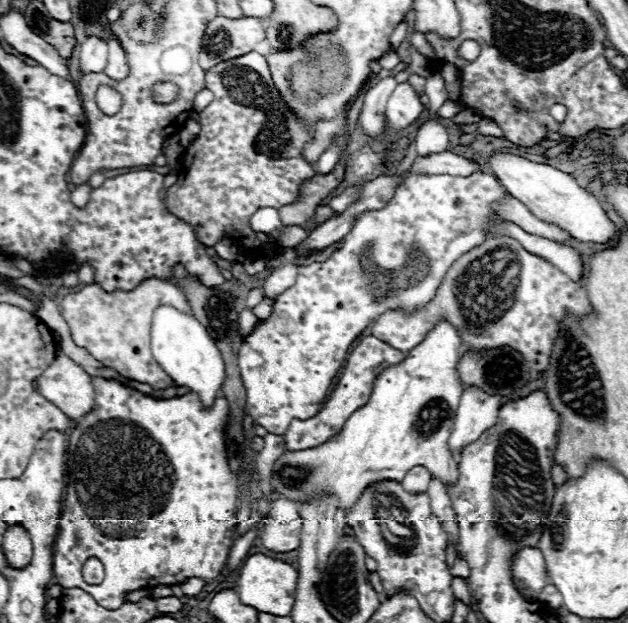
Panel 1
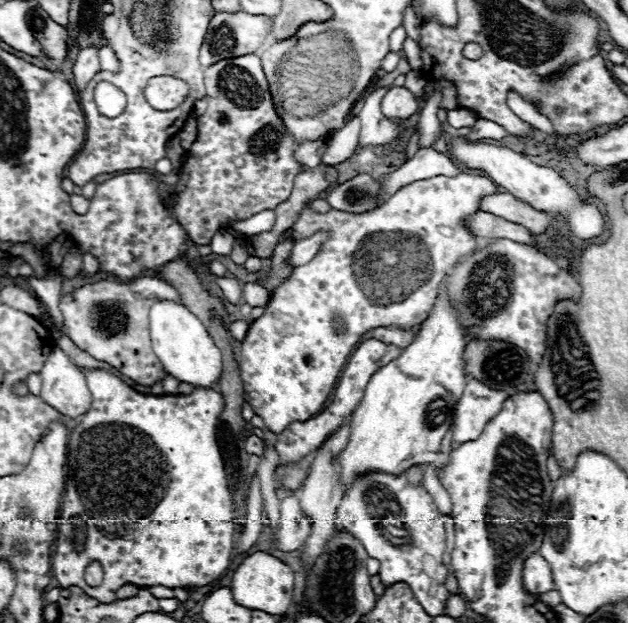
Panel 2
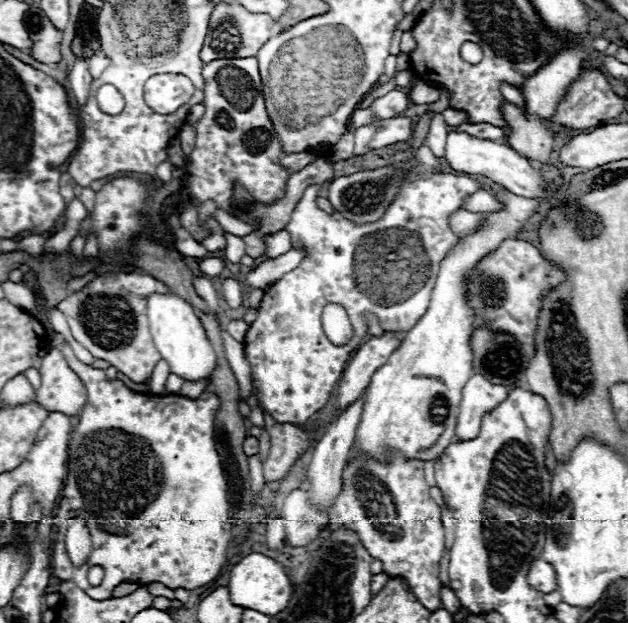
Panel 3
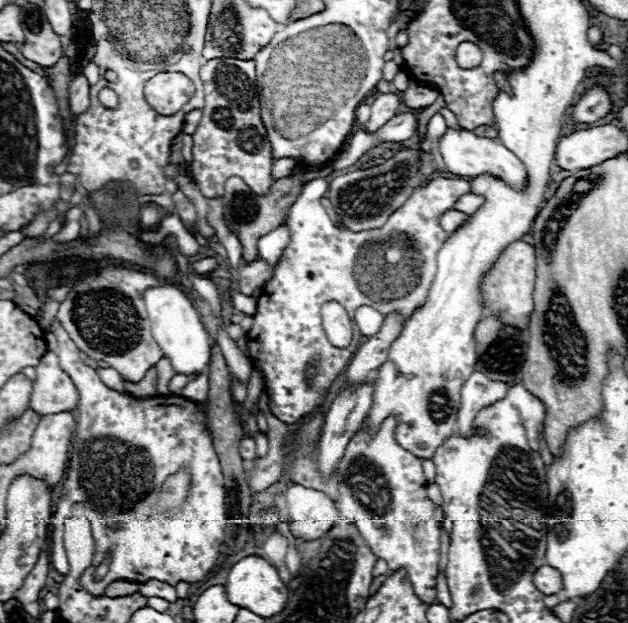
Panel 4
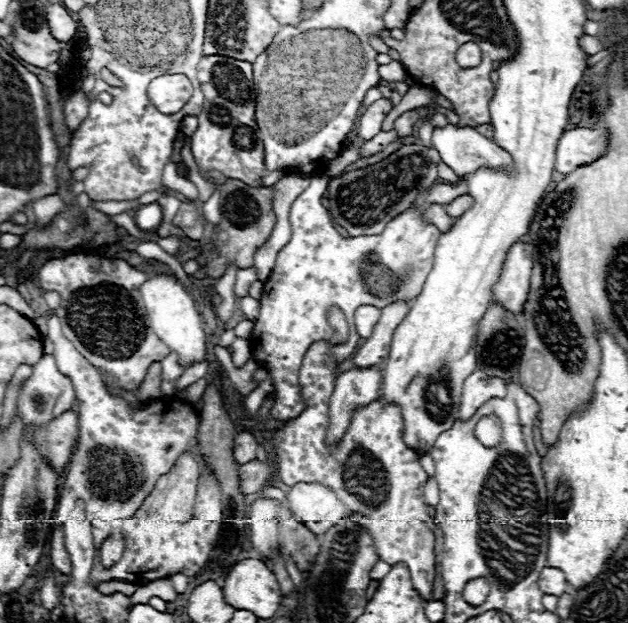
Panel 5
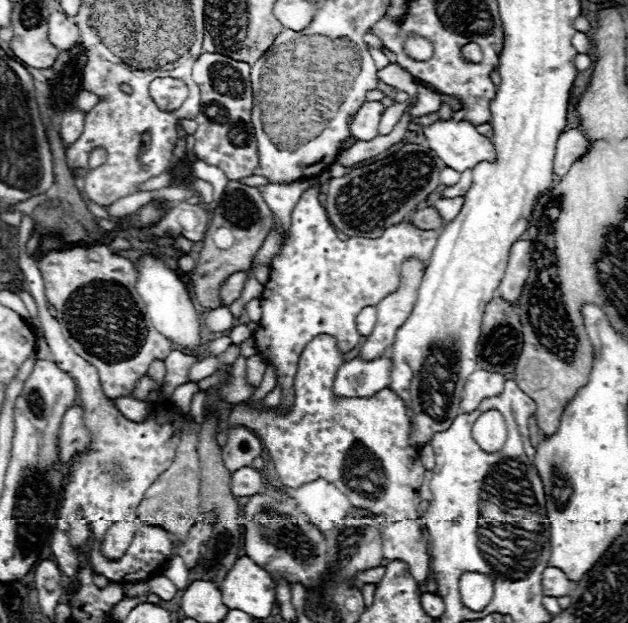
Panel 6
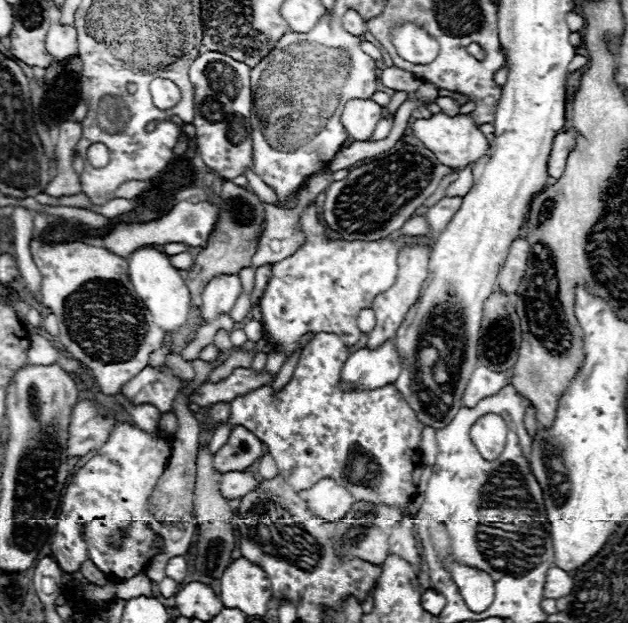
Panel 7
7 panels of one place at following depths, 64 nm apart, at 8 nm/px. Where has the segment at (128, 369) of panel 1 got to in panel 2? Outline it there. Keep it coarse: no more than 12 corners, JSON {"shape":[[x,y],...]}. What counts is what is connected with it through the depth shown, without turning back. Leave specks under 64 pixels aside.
{"shape":[[142,276],[62,296],[72,342],[138,384],[168,374],[150,344],[150,306],[180,302]]}

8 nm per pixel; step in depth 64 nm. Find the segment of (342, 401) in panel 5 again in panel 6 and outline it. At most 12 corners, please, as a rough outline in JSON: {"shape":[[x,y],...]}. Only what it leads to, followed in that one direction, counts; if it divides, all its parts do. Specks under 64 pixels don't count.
{"shape":[[390,356],[340,366],[334,394],[370,398],[390,382]]}

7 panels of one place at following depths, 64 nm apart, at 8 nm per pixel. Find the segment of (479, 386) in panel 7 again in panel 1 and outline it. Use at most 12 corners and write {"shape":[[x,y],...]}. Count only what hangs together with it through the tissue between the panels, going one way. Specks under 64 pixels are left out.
{"shape":[[466,388],[448,448],[458,454],[498,420],[502,398]]}

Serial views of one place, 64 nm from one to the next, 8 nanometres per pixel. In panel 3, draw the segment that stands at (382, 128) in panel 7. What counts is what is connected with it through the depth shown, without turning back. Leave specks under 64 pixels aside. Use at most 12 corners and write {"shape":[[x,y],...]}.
{"shape":[[418,82],[410,90],[414,104],[432,104],[440,98],[440,88]]}

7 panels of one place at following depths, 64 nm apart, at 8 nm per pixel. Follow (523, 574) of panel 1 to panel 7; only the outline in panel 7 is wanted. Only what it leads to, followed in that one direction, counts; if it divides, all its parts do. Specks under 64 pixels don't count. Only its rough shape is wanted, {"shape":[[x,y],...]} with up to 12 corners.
{"shape":[[552,566],[546,574],[544,598],[564,598],[574,578]]}

